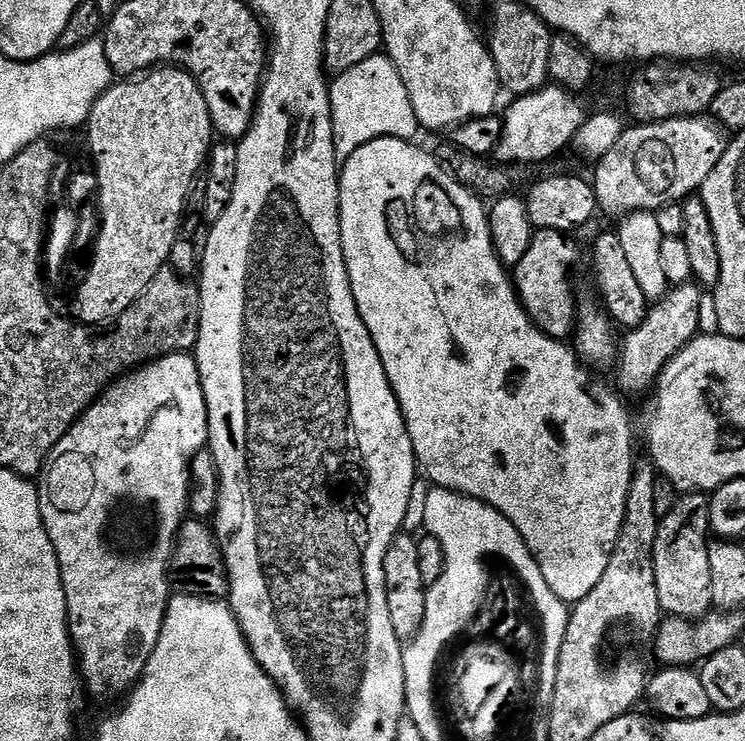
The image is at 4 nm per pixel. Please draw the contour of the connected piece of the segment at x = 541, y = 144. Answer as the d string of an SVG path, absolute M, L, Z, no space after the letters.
M545 86L528 96L517 96L508 113L503 113L504 136L496 147L494 156L501 165L540 164L552 160L563 148L571 145L574 134L584 125L586 111L581 97L567 88Z

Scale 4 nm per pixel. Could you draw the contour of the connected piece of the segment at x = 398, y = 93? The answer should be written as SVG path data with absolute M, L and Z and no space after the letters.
M386 54L366 58L366 62L358 62L358 66L335 77L331 81L328 93L332 107L332 129L334 130L334 150L337 161L348 160L356 150L366 146L366 142L374 142L378 138L415 141L416 132L421 131L420 120L410 102L410 94L406 94L406 82L402 82L402 74L398 74L394 62Z

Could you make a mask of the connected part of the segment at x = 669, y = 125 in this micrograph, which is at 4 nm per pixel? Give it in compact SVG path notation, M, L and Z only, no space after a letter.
M707 115L625 127L610 154L594 164L599 211L615 218L623 218L629 212L657 213L667 204L681 203L699 193L722 158L726 147L723 135L717 121Z

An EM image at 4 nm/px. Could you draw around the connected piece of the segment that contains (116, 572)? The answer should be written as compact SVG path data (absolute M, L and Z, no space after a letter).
M175 352L154 360L121 376L95 404L88 407L80 421L64 435L57 446L43 477L40 509L44 518L46 532L58 554L60 573L66 590L66 610L68 611L68 632L72 636L74 651L78 657L78 668L82 673L83 683L96 696L104 696L109 692L112 696L123 697L140 683L146 666L150 662L150 654L154 654L154 646L158 646L158 638L162 634L162 622L168 609L170 599L170 569L172 552L176 548L176 535L189 515L190 485L192 483L192 459L205 451L208 442L208 407L200 381L200 371L196 365L195 355L186 352Z

